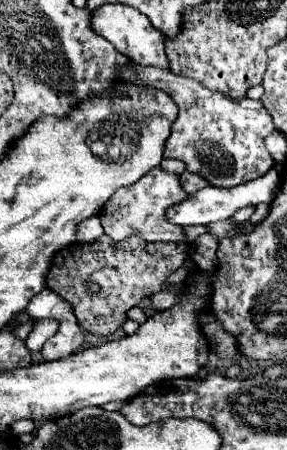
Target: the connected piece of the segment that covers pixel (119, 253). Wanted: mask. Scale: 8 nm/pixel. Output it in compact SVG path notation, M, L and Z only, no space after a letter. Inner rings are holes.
M102 235L94 243L74 243L62 249L54 257L46 283L72 305L82 329L96 335L110 335L128 319L128 309L158 293L166 277L182 267L186 257L188 243L146 243L140 237L112 241L108 235ZM86 283L96 283L100 291L92 293Z

